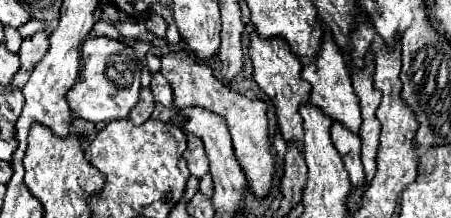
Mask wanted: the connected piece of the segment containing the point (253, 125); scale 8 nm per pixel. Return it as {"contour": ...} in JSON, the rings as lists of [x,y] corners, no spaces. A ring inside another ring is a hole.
{"contour":[[[173,51],[167,55],[161,55],[161,73],[163,77],[167,77],[167,81],[173,87],[173,97],[175,97],[175,107],[177,109],[185,109],[191,105],[199,105],[205,107],[213,113],[219,113],[229,127],[231,139],[233,139],[233,149],[237,155],[237,161],[241,163],[253,193],[257,197],[265,197],[267,191],[271,189],[271,177],[273,177],[273,155],[269,153],[269,131],[267,131],[267,105],[263,101],[253,101],[241,93],[237,93],[235,89],[231,89],[229,85],[225,85],[223,81],[219,81],[213,75],[213,67],[193,59],[189,53],[185,51]]]}

